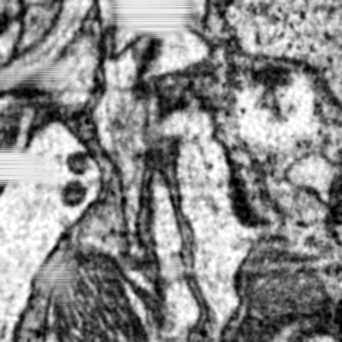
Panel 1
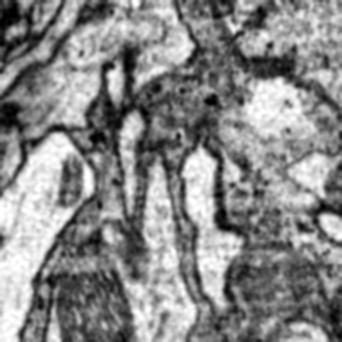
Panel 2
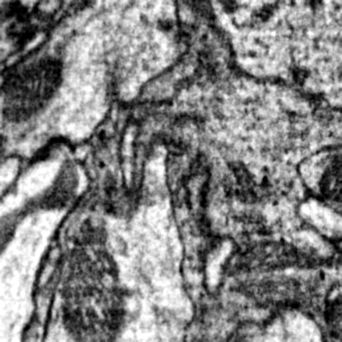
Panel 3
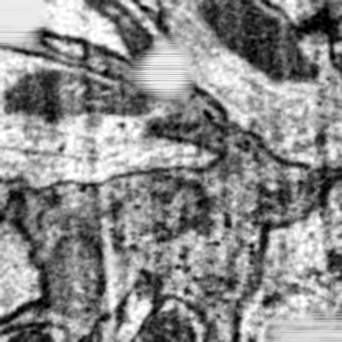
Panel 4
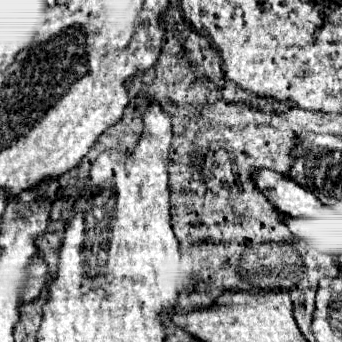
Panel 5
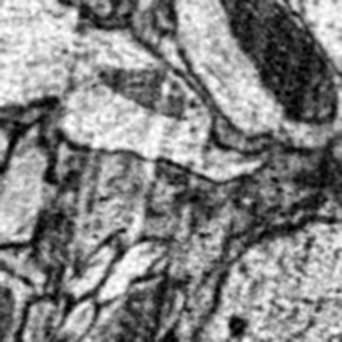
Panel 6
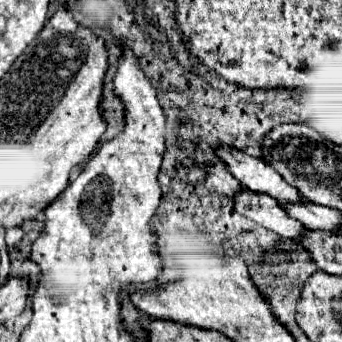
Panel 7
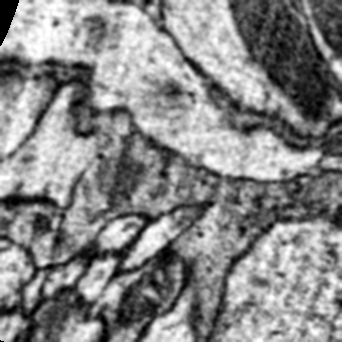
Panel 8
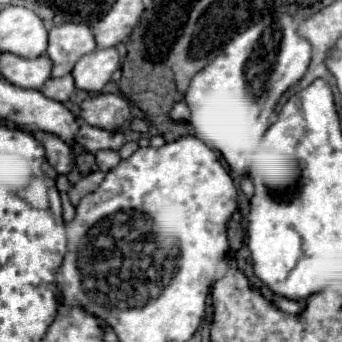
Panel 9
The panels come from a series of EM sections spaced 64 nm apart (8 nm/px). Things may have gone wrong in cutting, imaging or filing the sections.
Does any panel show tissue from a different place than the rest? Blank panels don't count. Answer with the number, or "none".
9

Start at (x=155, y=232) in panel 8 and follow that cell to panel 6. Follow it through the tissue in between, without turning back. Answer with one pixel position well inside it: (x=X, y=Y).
(x=134, y=263)

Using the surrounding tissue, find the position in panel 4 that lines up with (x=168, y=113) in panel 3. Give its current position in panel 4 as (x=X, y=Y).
(x=229, y=167)

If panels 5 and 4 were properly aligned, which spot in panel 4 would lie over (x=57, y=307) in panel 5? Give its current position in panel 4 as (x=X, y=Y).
(x=32, y=61)

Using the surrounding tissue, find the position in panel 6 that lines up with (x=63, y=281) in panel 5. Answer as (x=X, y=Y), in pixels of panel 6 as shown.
(x=91, y=39)

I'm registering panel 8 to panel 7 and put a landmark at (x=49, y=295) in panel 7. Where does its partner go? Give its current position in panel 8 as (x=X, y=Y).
(x=93, y=16)

